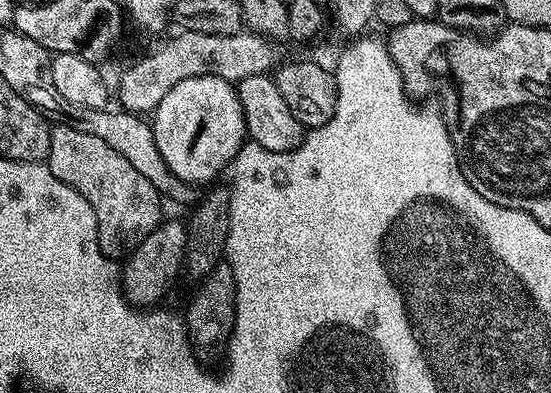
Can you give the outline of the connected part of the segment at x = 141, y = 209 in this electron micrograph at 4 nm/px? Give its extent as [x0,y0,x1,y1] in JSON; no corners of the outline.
[47,122,163,261]

